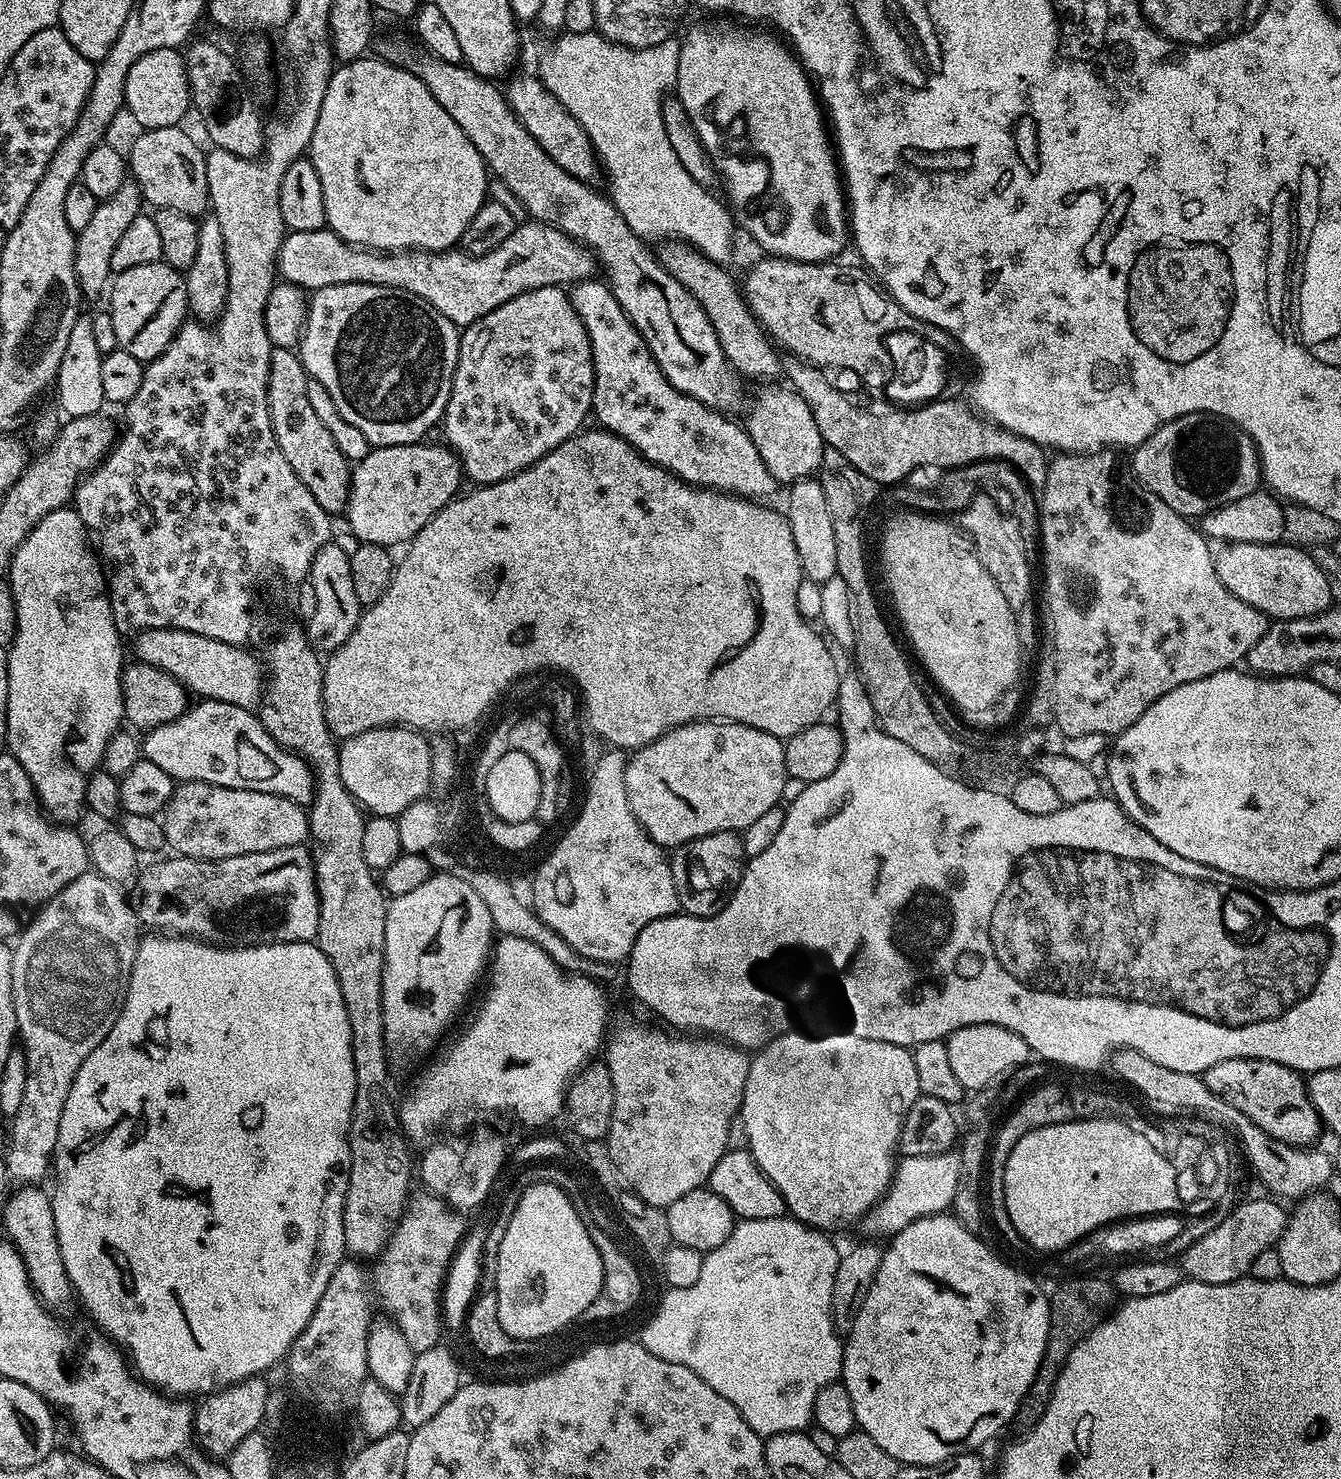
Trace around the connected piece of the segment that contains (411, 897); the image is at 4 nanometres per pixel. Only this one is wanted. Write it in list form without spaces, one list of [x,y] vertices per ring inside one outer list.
[[[460,874],[429,875],[422,886],[414,886],[410,894],[402,894],[389,903],[382,1018],[384,1043],[393,1057],[424,1056],[437,1047],[436,1039],[459,1018],[476,983],[477,988],[481,983],[493,947],[490,910]]]

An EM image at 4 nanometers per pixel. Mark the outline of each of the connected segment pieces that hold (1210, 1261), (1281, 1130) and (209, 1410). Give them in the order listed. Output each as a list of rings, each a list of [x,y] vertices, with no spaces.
[[[1267,1199],[1248,1200],[1240,1205],[1237,1203],[1229,1216],[1218,1222],[1214,1230],[1210,1230],[1210,1234],[1198,1238],[1198,1242],[1194,1242],[1190,1250],[1179,1256],[1181,1273],[1184,1273],[1187,1279],[1207,1284],[1229,1284],[1245,1279],[1251,1273],[1254,1258],[1258,1258],[1262,1250],[1273,1247],[1288,1225],[1289,1213],[1286,1208],[1284,1212],[1285,1205],[1275,1199]]]
[[[1234,1058],[1210,1066],[1202,1075],[1206,1086],[1210,1086],[1218,1098],[1230,1102],[1234,1110],[1246,1114],[1246,1118],[1250,1118],[1254,1126],[1266,1130],[1266,1134],[1297,1146],[1311,1145],[1319,1138],[1320,1130],[1322,1132],[1320,1115],[1308,1096],[1305,1077],[1292,1068],[1269,1060]]]
[[[252,1376],[219,1392],[207,1393],[199,1401],[194,1412],[194,1439],[203,1451],[213,1458],[226,1458],[246,1438],[246,1434],[257,1431],[268,1416],[270,1389],[264,1378]]]

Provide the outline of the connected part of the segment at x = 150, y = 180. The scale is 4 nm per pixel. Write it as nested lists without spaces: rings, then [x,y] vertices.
[[[183,127],[174,128],[150,128],[141,131],[140,137],[132,144],[132,153],[126,156],[130,165],[131,177],[140,187],[140,195],[145,205],[152,204],[153,209],[173,208],[187,216],[203,217],[209,211],[208,187],[206,186],[206,155],[205,149],[200,149],[186,133]]]

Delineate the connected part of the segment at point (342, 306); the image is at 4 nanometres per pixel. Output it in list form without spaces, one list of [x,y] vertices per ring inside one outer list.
[[[339,284],[338,286],[318,288],[311,293],[308,300],[308,314],[304,318],[304,330],[298,345],[298,355],[304,363],[304,369],[308,371],[309,377],[322,382],[322,386],[326,386],[326,394],[330,394],[330,398],[334,398],[334,406],[338,406],[338,414],[342,414],[342,418],[346,418],[346,422],[350,422],[350,426],[362,430],[362,434],[366,434],[369,445],[385,448],[399,444],[421,443],[427,437],[424,435],[435,424],[437,427],[443,421],[446,402],[450,398],[459,349],[460,332],[456,325],[450,322],[450,318],[438,314],[438,310],[434,310],[434,306],[430,306],[430,302],[426,302],[409,292],[404,292],[400,288],[391,288],[390,286]]]

